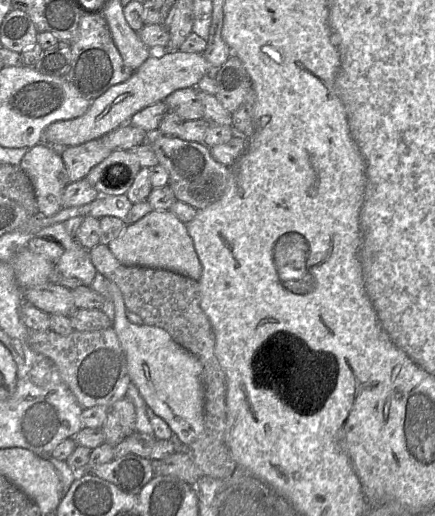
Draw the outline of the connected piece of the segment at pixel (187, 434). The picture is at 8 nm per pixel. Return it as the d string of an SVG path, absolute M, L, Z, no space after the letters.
M105 278L114 306L113 329L126 356L127 371L146 405L171 428L182 444L190 445L204 430L205 394L202 383L203 366L164 329L135 325L126 317L126 307L118 286Z

